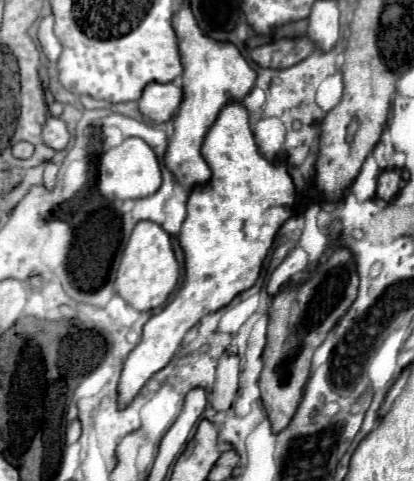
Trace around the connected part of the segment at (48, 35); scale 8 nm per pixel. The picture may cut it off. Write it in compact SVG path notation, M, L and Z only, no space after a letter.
M54 16L44 18L44 20L40 22L40 28L38 28L38 40L40 40L40 44L42 44L42 50L44 50L46 58L48 58L50 62L56 62L56 60L60 58L62 44L60 44L60 40L56 38L52 26L54 26Z

